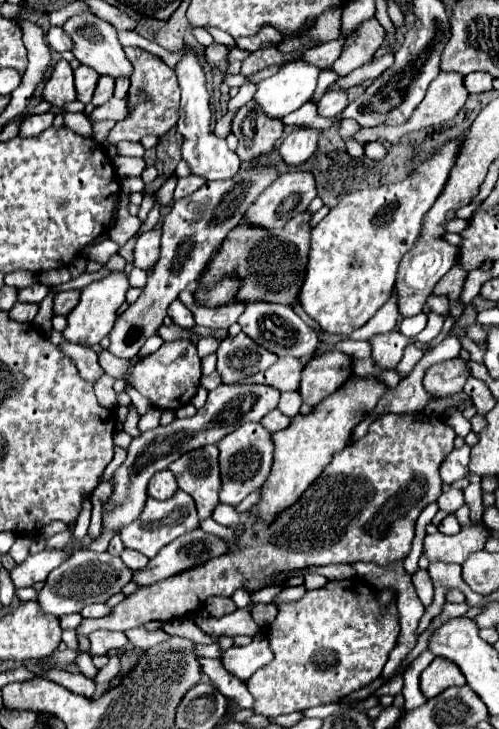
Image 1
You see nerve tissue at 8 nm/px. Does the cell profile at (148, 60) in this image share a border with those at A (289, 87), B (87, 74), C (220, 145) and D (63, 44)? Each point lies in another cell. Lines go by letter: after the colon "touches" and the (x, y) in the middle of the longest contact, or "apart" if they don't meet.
A: apart
B: apart
C: touches (179, 96)
D: apart

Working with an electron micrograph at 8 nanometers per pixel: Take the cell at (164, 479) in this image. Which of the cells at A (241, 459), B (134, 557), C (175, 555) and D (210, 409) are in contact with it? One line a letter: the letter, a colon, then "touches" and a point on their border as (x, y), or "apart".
A: apart
B: apart
C: apart
D: touches (151, 477)

